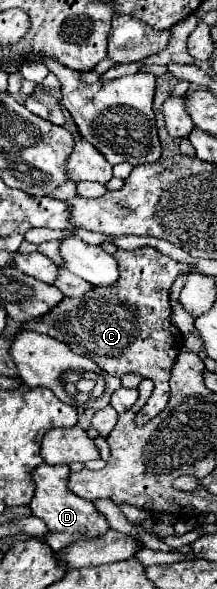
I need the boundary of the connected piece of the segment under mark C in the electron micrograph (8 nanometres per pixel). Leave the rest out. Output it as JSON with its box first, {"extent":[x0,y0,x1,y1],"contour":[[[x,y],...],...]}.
{"extent":[23,247,191,425],"contour":[[[153,247],[133,251],[119,249],[115,259],[119,265],[119,281],[115,285],[95,287],[81,299],[67,297],[51,313],[41,317],[39,323],[23,323],[23,329],[35,329],[67,343],[71,351],[93,359],[109,375],[123,377],[135,373],[143,379],[151,379],[155,383],[153,395],[135,415],[135,423],[145,425],[169,401],[169,373],[183,347],[183,335],[169,319],[169,289],[175,277],[183,271],[191,271],[191,267],[173,261]]]}

